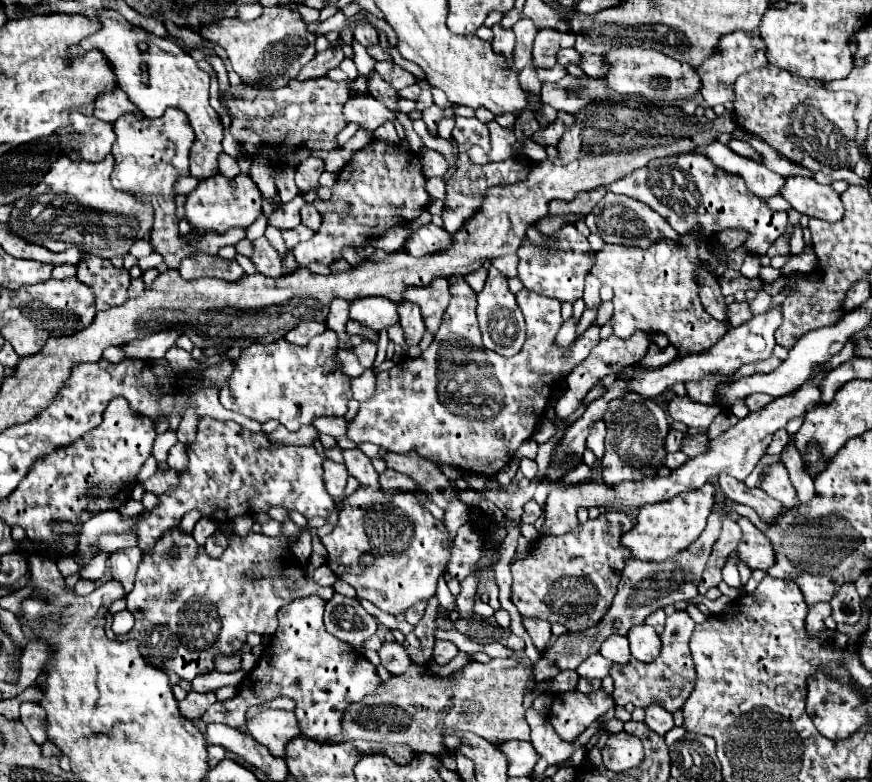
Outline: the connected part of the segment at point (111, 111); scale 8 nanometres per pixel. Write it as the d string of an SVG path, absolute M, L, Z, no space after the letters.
M114 88L106 94L100 94L98 100L94 100L94 116L106 122L114 122L118 116L134 112L140 114L140 110L126 98L126 94L120 88Z

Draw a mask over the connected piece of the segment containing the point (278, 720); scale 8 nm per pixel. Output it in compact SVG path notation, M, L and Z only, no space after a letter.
M286 710L260 712L256 718L248 720L246 726L248 732L270 750L270 754L276 754L276 758L286 758L286 746L292 738L302 734L296 714Z

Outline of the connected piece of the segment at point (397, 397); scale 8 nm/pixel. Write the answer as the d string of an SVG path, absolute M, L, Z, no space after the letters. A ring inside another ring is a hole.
M452 276L448 280L452 300L434 342L422 352L422 356L402 358L392 370L376 376L376 394L370 402L360 404L360 412L348 424L348 438L354 442L372 442L396 454L416 452L420 458L428 458L436 464L440 462L482 476L494 476L506 464L506 458L514 456L518 446L534 434L536 424L540 422L540 416L536 414L546 412L554 382L560 382L566 374L570 374L570 370L578 366L600 342L600 324L592 322L590 328L564 350L556 346L556 334L562 326L560 302L524 288L516 294L516 300L526 320L526 342L516 356L504 358L482 346L476 320L476 294L472 288L462 280L462 276ZM472 380L480 380L480 392Z

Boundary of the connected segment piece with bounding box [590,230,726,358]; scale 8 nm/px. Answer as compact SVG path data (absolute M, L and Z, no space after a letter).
M694 230L682 236L682 246L662 238L650 248L604 244L602 250L594 252L594 270L590 270L590 274L614 290L612 326L616 336L626 338L638 328L648 334L662 332L670 338L670 344L676 346L678 358L682 358L682 354L708 350L726 334L726 324L710 318L698 296L702 286L698 268L704 266L698 248L708 240L710 238L704 236L702 230Z

